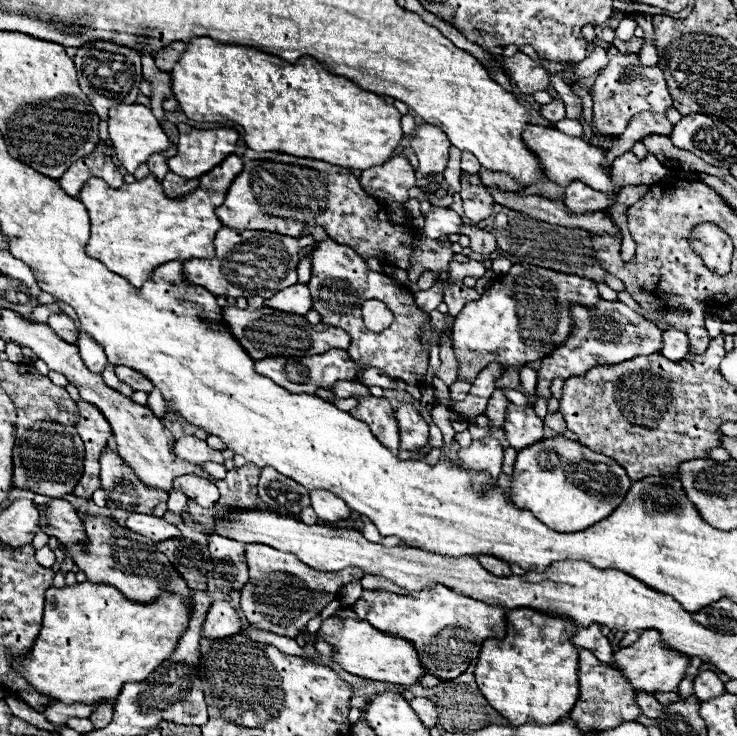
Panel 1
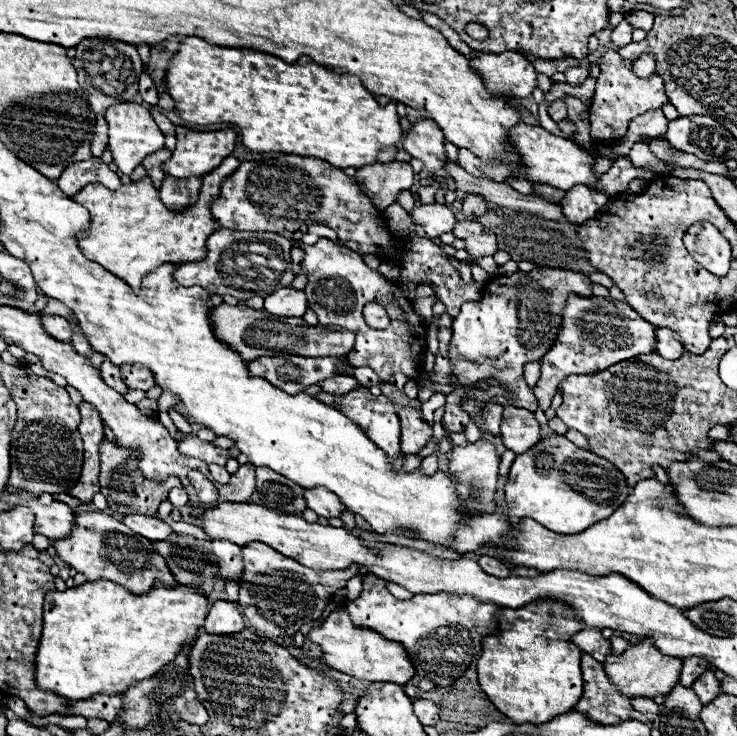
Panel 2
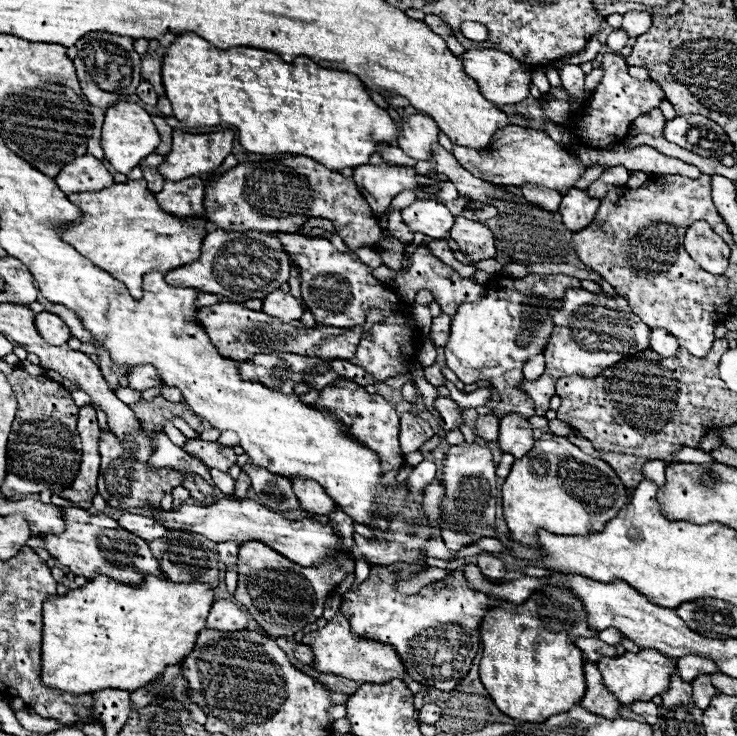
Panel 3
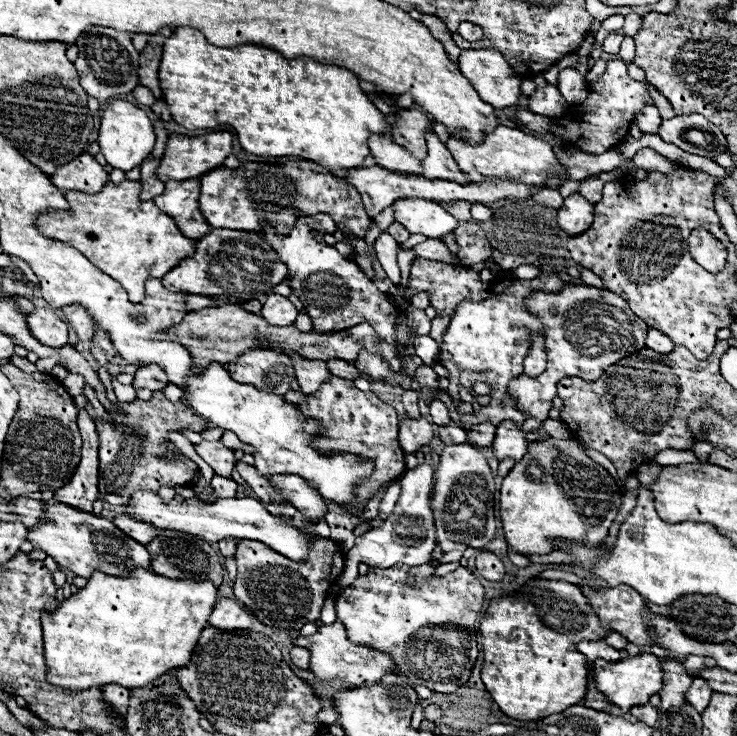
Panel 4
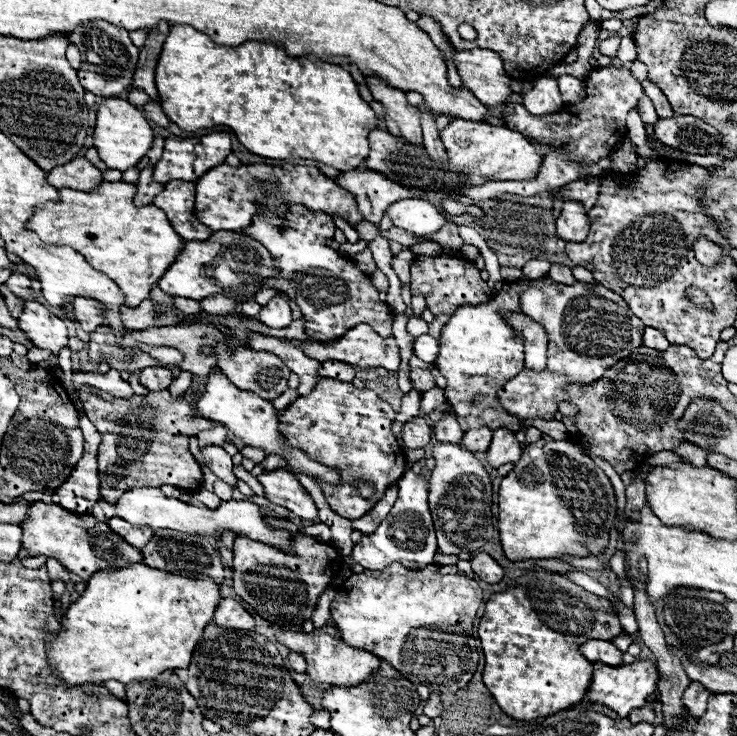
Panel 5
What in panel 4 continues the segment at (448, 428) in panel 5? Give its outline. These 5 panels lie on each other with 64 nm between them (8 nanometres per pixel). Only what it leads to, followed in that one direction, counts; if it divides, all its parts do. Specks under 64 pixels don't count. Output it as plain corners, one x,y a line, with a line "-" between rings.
450,422
448,426
438,428
438,438
444,444
464,444
466,442
466,430
460,428
456,422

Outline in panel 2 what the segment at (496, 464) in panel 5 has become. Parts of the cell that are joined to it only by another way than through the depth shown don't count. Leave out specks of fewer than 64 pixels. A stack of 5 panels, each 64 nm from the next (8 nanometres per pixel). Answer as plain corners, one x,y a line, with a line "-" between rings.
504,406
502,440
504,446
514,454
522,454
530,450
540,440
540,426
534,414
522,408

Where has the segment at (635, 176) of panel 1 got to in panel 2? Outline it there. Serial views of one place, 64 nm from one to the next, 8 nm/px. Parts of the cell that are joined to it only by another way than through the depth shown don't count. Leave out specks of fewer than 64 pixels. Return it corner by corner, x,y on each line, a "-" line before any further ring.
620,158
618,162
612,164
612,168
602,174
596,190
602,192
602,194
618,194
618,192
624,192
628,188
628,184
634,180
634,178
646,178
646,180
652,180
652,178
658,178
660,174
654,174
650,170
636,170
634,166
630,166
630,160
628,158

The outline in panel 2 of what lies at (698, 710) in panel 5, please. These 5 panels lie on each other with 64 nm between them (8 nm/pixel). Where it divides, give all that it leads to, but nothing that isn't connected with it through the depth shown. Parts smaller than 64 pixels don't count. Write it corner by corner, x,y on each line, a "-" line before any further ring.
704,672
704,674
692,684
692,690
696,692
698,700
700,700
704,706
706,706
710,700
714,700
714,698
720,694
720,690
718,690
718,680
716,680
714,672

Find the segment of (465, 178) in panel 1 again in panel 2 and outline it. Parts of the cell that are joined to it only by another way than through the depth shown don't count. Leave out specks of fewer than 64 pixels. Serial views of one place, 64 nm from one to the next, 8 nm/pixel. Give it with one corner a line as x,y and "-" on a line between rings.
466,196
466,198
464,198
462,212
464,212
470,220
474,220
474,218
478,218
478,216
482,216
482,214
488,212
488,202
486,202
484,198
478,198
478,196

